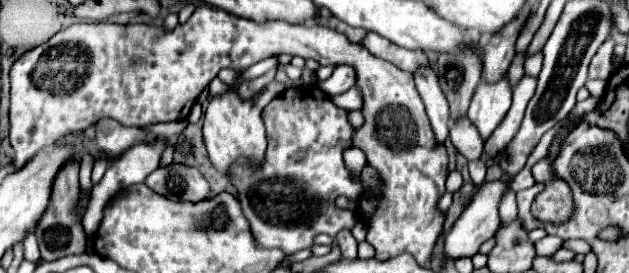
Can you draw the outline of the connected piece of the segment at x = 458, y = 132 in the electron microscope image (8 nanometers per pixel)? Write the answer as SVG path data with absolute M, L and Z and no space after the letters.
M463 114L459 120L451 124L451 134L449 134L451 144L461 152L467 160L477 160L481 158L483 152L483 140L477 132L475 126L471 126L467 114Z

